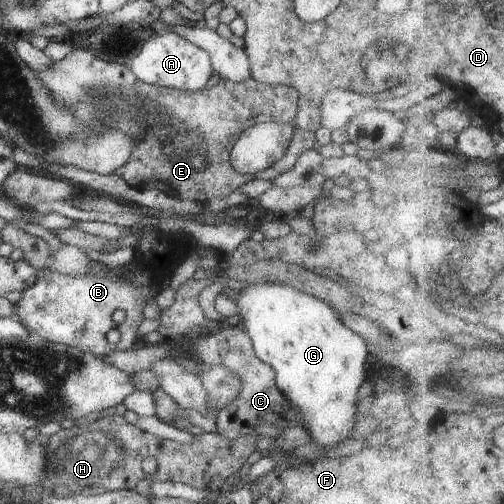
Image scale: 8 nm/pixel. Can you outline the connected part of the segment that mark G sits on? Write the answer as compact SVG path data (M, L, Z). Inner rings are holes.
M255 282L238 291L233 302L237 306L237 316L241 318L239 326L251 339L255 356L273 368L277 388L288 400L291 410L301 418L300 430L307 430L310 442L323 448L334 447L348 437L355 438L352 430L358 420L355 417L356 397L359 386L366 379L363 368L367 356L366 341L351 332L326 302L290 286Z

